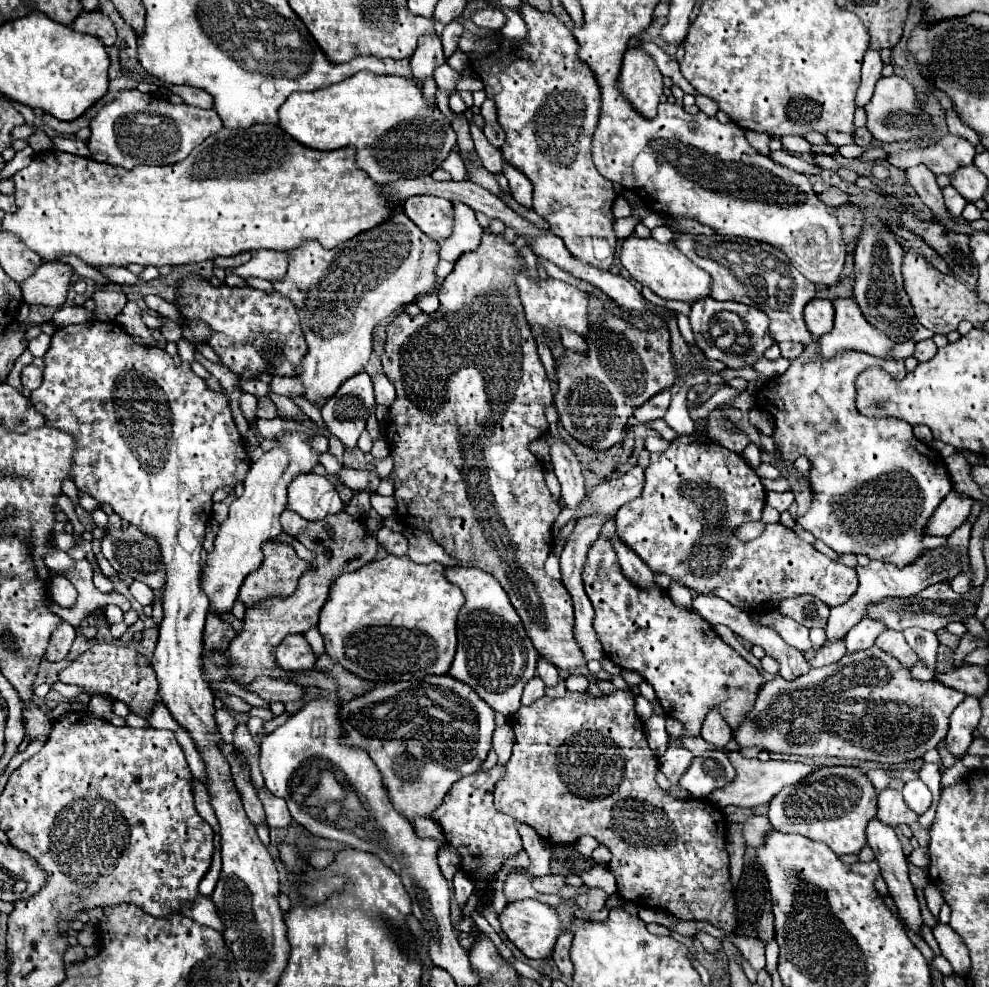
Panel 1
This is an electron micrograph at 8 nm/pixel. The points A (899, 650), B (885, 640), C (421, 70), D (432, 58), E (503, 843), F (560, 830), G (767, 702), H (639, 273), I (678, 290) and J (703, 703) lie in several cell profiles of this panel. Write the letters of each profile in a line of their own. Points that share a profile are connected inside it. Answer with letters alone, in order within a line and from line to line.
A B
C D
E
F
G
H I
J

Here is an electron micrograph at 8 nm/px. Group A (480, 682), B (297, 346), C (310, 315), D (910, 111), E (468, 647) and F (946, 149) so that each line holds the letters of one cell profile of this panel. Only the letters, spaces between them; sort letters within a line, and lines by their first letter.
A E
B
C
D
F

